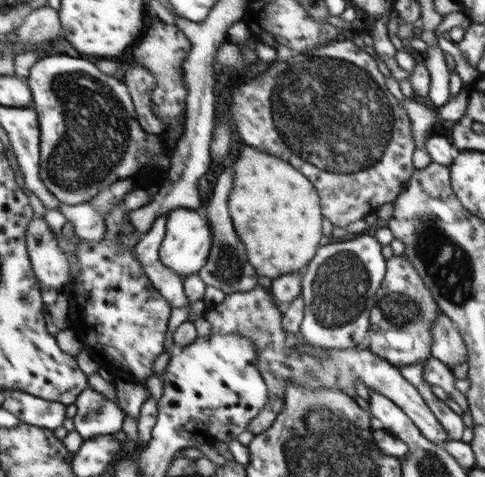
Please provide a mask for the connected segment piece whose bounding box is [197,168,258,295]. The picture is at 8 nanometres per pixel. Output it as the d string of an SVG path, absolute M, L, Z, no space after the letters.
M228 168L226 174L220 174L215 179L209 197L206 197L198 208L202 211L202 216L208 219L210 232L212 233L212 246L206 264L197 274L208 286L215 286L226 295L233 292L244 292L244 290L252 291L254 286L258 284L257 269L248 262L246 248L240 242L240 238L236 236L234 224L230 220L228 196L230 196L230 190L232 190L232 180L234 180L234 172L232 172L232 168Z

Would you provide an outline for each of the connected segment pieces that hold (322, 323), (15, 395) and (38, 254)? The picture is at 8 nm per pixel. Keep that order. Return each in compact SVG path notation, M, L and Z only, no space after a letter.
M371 234L322 245L318 260L304 269L300 295L305 307L299 334L306 337L308 344L324 350L344 350L362 343L369 332L369 318L384 272L386 258L382 256L382 244Z
M16 389L1 390L4 393L4 403L1 408L14 414L26 424L54 430L63 426L66 406L57 401L46 401L32 393Z
M34 217L33 222L29 223L27 244L32 254L35 277L43 286L62 293L64 286L71 282L69 262L45 219Z

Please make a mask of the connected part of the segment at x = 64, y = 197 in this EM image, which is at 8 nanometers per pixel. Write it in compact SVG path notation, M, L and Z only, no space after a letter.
M48 56L48 58L39 58L30 68L28 84L40 127L40 178L46 185L46 188L49 188L49 191L54 194L62 204L74 206L89 201L94 198L98 192L109 187L112 183L119 183L120 180L136 174L139 168L153 157L154 160L158 160L158 162L164 166L162 167L164 170L166 170L166 168L172 168L170 157L168 157L168 153L165 152L163 143L161 142L163 138L161 136L150 135L141 127L140 116L138 116L136 105L132 104L132 100L130 100L131 94L128 94L129 90L126 90L127 86L124 86L124 84L122 84L120 80L116 80L116 78L110 78L110 76L102 74L92 62L82 60L82 58L72 58L72 56Z

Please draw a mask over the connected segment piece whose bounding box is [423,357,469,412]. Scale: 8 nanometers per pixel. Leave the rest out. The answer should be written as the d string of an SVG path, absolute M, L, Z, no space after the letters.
M431 357L424 364L423 376L430 386L443 388L448 397L456 401L456 404L460 406L463 412L469 412L466 396L463 392L456 389L454 385L455 377L446 364L442 364L440 360Z

